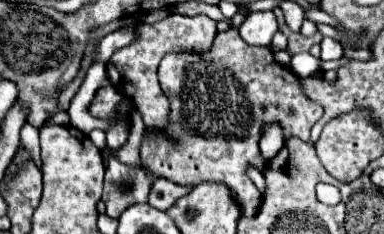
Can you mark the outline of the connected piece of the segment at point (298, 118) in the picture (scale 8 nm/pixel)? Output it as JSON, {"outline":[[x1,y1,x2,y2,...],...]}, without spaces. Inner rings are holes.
{"outline":[[232,28,216,34,212,50,202,54,202,62,202,68,176,68,176,54,166,54,162,58,158,78,162,92,170,100,168,126,162,128,162,132,154,132,160,130,154,126,144,130,146,140,140,144,140,164,136,166,122,164,112,156,130,136,128,114,120,114,120,118,116,118,122,94,114,86,104,86,96,92,90,114,94,118,112,120,112,126,106,132,110,158,102,194,108,216,118,218,128,206,146,202,156,178,194,186,208,180,226,182,242,212,246,216,254,216,262,196,248,178,246,170,254,166,262,172,268,164,258,148,262,128,266,124,278,124,284,132,284,140,290,136,305,142,310,140,310,130,322,118,324,108,318,102,310,102,310,98,302,92,300,78,290,68,286,72,286,68,274,60,270,48,254,48,246,44,238,30],[124,182,130,182,132,188,122,194]]}

